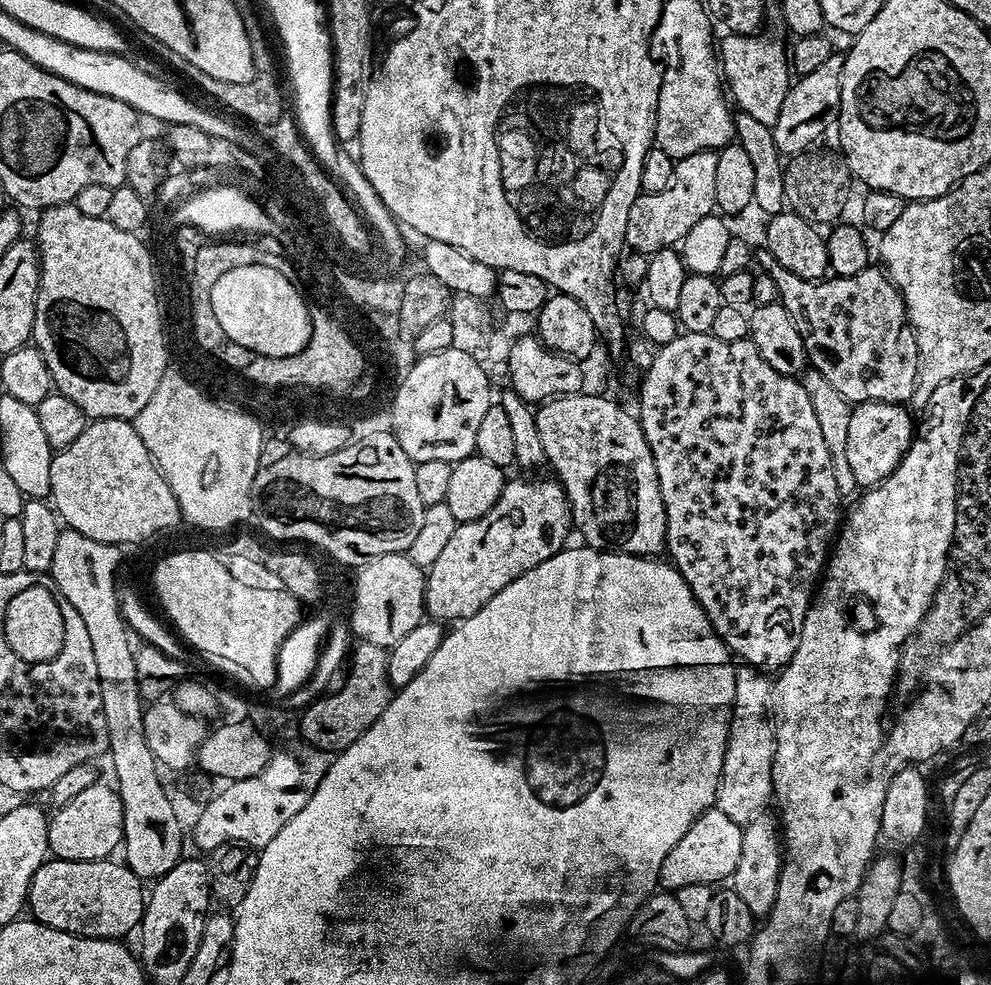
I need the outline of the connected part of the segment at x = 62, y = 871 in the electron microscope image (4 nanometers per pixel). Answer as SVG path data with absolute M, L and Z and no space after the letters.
M49 858L44 861L42 866L38 866L38 870L34 874L34 878L28 887L28 903L26 905L27 911L30 913L31 919L37 920L40 924L50 926L54 930L62 930L69 932L72 936L89 936L95 940L120 940L124 938L127 932L135 933L140 926L140 920L144 917L144 902L146 899L146 888L143 888L141 877L133 874L128 869L128 865L123 862L117 862L115 859L109 858L107 860L91 860L90 862L70 862L69 860L58 860Z

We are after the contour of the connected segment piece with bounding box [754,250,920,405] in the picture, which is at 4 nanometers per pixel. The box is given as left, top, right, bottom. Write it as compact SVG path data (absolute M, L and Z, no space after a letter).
M767 250L757 251L754 260L757 265L760 263L759 271L763 275L774 278L774 286L778 286L780 291L778 303L784 307L786 314L790 314L790 318L794 318L794 326L798 334L802 334L807 363L815 372L822 374L822 378L826 378L826 382L830 382L842 398L853 405L866 402L904 404L913 399L916 375L920 369L918 342L908 320L904 299L883 267L869 266L858 270L858 274L807 280L798 278L798 274L790 274L790 270L779 264L774 254Z

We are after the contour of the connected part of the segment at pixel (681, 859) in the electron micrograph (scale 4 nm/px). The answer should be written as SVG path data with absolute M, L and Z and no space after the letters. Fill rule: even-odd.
M710 807L705 810L682 834L678 846L666 854L666 862L662 862L660 879L661 889L676 893L682 886L698 886L699 884L719 885L727 881L734 874L738 866L738 858L742 854L742 825L734 822L718 807ZM720 880L720 881L719 881Z

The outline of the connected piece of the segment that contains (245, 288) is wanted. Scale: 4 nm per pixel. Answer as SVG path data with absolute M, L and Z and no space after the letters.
M245 266L229 270L218 278L214 294L210 294L210 303L228 341L236 348L245 348L248 354L270 358L293 356L304 349L312 333L311 319L308 317L307 304L303 296L296 296L296 292L288 288L288 280L284 280L284 276L276 276L276 272L268 272L268 268Z

